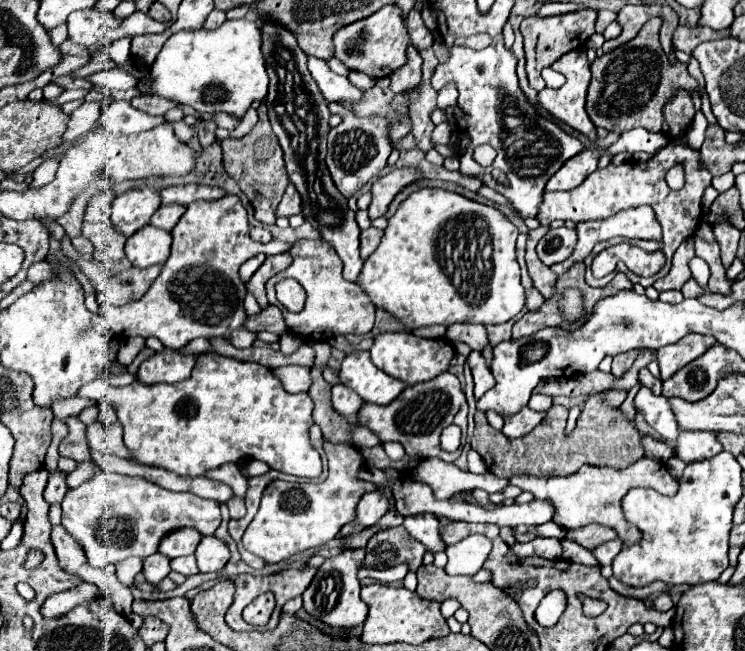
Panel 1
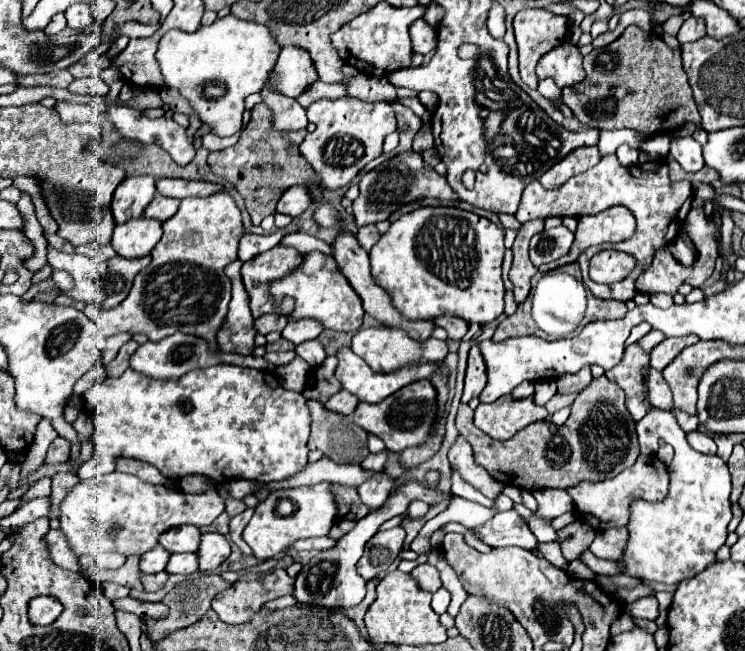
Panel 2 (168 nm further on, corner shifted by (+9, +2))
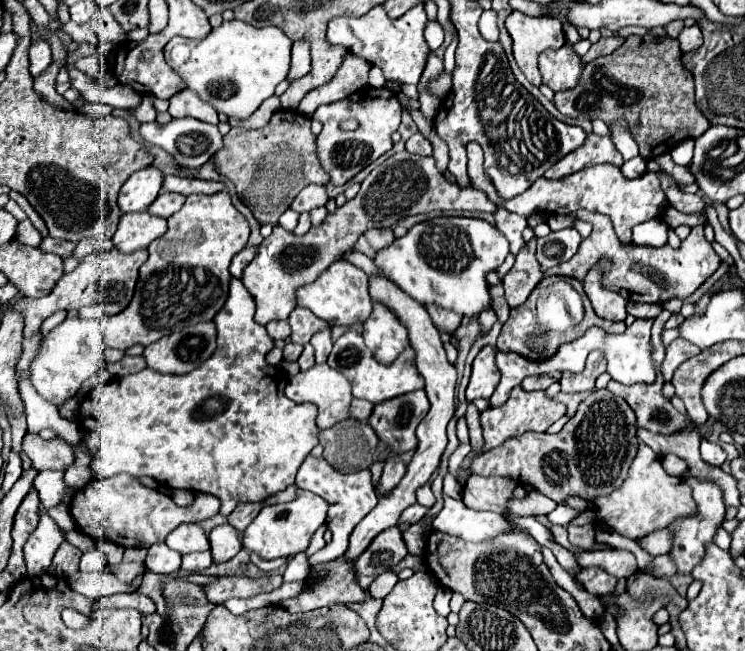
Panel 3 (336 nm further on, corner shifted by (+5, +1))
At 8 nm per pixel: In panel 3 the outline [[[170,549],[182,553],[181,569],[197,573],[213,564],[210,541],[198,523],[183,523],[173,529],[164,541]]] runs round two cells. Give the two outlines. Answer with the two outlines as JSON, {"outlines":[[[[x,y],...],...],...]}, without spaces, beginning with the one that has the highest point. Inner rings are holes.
{"outlines":[[[[183,523],[173,529],[164,541],[170,549],[182,555],[210,550],[208,532],[198,523]]],[[[210,550],[204,552],[193,552],[182,555],[181,569],[189,571],[189,573],[197,573],[207,569],[213,564],[213,556]]]]}

